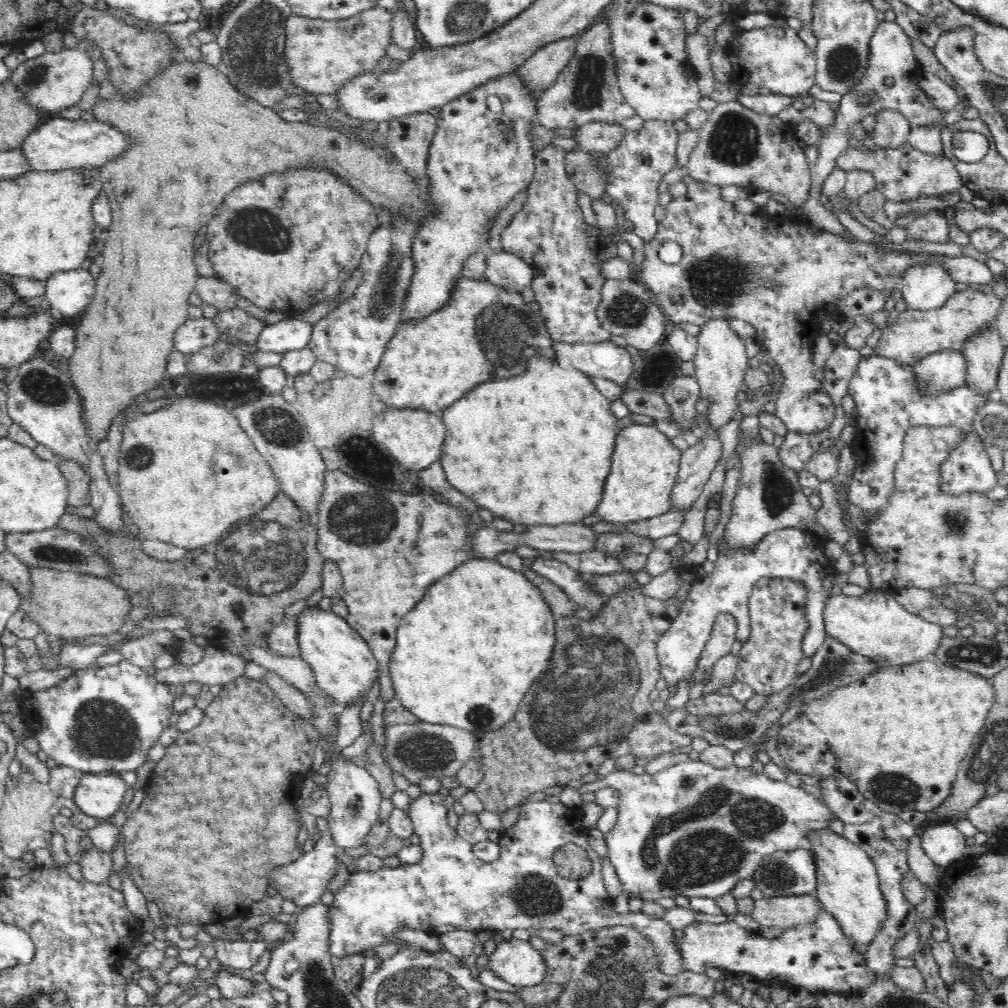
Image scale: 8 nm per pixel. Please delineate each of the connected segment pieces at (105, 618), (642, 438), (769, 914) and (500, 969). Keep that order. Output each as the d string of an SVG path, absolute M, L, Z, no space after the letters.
M30 567L30 573L30 593L20 595L19 610L35 620L40 625L41 630L50 638L72 640L88 636L114 635L128 619L131 603L127 600L127 592L115 586L108 578L46 567Z
M633 423L618 431L602 498L595 515L622 524L652 518L669 511L672 487L681 465L682 452L656 427Z
M814 894L765 896L755 901L751 916L760 926L788 929L810 922L818 914L818 909L820 902Z
M510 939L496 945L488 970L512 986L536 986L543 982L546 963L529 941Z

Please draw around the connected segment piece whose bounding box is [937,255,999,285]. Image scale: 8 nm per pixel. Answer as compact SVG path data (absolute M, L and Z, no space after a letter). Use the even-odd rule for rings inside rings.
M963 255L960 257L938 256L938 261L942 261L946 265L946 269L950 271L950 275L954 277L956 282L969 282L970 284L990 285L995 283L997 278L988 265L984 262Z

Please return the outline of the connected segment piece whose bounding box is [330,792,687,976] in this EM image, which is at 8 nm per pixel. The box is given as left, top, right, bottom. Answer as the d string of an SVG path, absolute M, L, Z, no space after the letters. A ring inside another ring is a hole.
M438 792L435 794L422 793L418 798L414 800L412 799L409 806L407 814L409 815L410 821L413 823L415 834L418 835L421 840L420 846L423 849L423 858L421 862L418 862L418 864L412 864L411 866L406 865L394 869L385 867L381 870L378 870L377 872L354 873L350 876L350 878L348 878L346 886L344 886L342 890L338 890L338 892L334 895L334 900L330 906L330 913L333 921L330 934L330 953L332 953L332 956L350 956L350 954L362 953L364 951L374 949L376 946L381 945L388 940L392 940L392 934L394 934L394 932L396 932L400 926L408 926L413 930L421 930L436 936L440 936L442 934L446 934L446 932L451 932L454 930L480 932L480 928L488 928L488 933L499 933L504 930L527 930L531 933L537 933L540 930L556 930L556 933L562 934L563 937L578 937L579 935L589 933L590 931L623 925L634 928L634 930L638 932L638 935L642 935L646 941L650 941L650 944L656 953L657 961L659 962L658 970L662 975L665 974L666 976L680 976L680 974L684 974L686 972L687 968L685 962L682 959L682 953L680 954L680 948L678 948L678 944L676 944L676 932L674 932L675 929L671 928L666 920L646 916L646 914L642 914L642 912L633 913L630 911L614 911L614 908L612 907L612 899L610 899L610 896L608 896L608 890L606 890L606 887L604 887L605 885L602 876L602 858L596 852L594 852L594 850L592 850L590 847L590 844L588 844L588 830L583 826L579 810L568 808L568 806L564 806L561 801L558 802L558 804L552 804L552 802L546 802L546 800L540 800L537 802L534 801L530 802L529 804L524 804L524 806L522 806L518 821L510 828L503 830L500 834L500 858L498 858L498 860L494 860L494 862L484 862L484 860L480 860L480 858L476 858L476 856L474 856L474 852L472 852L473 845L469 844L467 840L464 840L458 836L456 827L454 825L452 812L445 807L444 801L444 796L441 796ZM569 842L573 842L586 851L588 857L590 858L591 864L593 865L590 874L588 876L579 878L578 880L560 876L556 871L556 867L554 867L554 862L552 861L554 852L556 852L560 846L564 846L564 844L568 844Z

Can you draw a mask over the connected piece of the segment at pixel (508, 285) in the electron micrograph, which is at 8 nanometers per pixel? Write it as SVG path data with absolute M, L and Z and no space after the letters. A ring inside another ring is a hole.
M504 250L486 258L484 279L494 286L522 292L533 282L533 266Z

